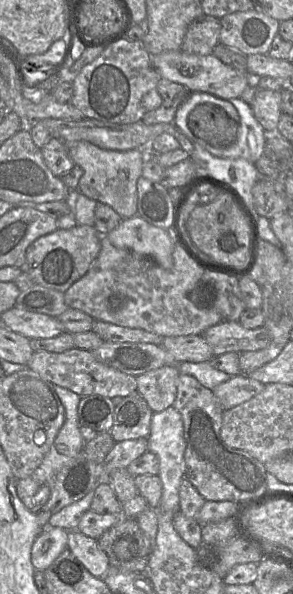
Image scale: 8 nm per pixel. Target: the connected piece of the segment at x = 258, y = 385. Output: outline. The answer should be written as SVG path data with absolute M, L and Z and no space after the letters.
M240 373L220 383L212 391L223 410L229 410L250 400L266 388L266 384Z

